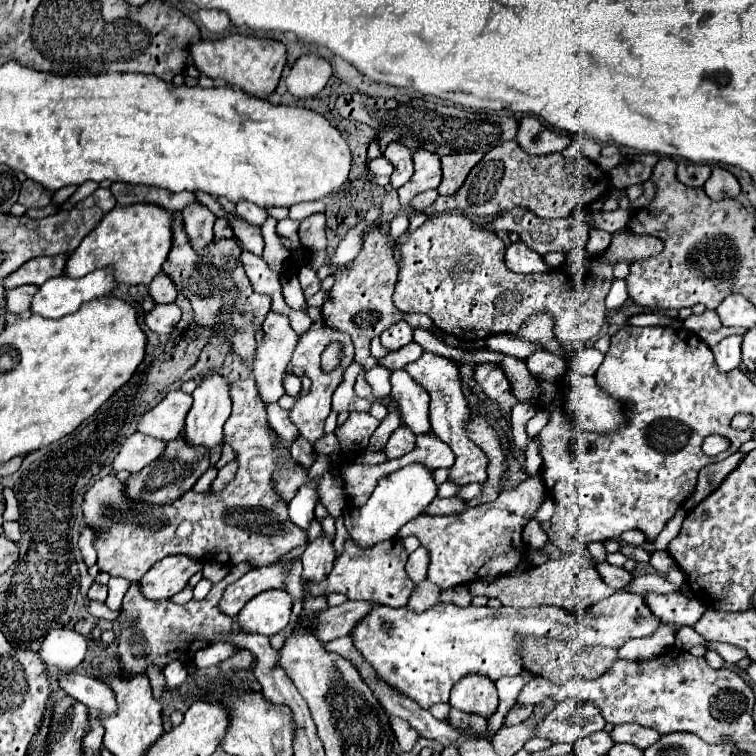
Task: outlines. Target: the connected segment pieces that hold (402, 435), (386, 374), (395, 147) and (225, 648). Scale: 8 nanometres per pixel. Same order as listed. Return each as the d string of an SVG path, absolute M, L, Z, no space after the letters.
M400 426L390 434L390 440L388 440L384 452L388 458L400 458L414 448L414 440L416 440L416 434L410 432L410 428Z
M376 364L374 368L366 370L364 374L366 382L370 384L372 388L373 395L376 399L383 399L391 394L391 384L390 384L390 370Z
M388 144L384 150L384 158L394 164L394 174L390 176L390 184L394 190L404 186L412 178L412 152L402 144Z
M214 644L214 646L208 646L206 650L200 650L194 662L198 668L208 668L208 666L220 664L230 654L232 654L232 644Z

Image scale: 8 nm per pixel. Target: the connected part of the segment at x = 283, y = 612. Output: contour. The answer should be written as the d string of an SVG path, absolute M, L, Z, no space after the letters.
M266 590L254 596L238 614L244 632L258 632L272 636L290 624L292 596L286 590Z

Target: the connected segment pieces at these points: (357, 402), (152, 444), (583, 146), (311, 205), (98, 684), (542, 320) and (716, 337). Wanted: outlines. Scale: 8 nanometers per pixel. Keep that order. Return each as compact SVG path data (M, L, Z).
M354 362L354 364L350 364L348 368L346 368L346 374L344 374L344 380L342 380L342 384L336 388L336 392L334 392L334 396L332 396L332 410L336 410L336 412L368 412L370 410L370 406L372 406L372 402L368 402L368 400L362 400L362 398L358 398L356 394L354 394L354 382L356 382L356 376L358 376L358 372L362 372L364 370L364 366L362 364L358 364L358 362Z
M142 432L132 434L120 448L120 454L114 460L114 470L128 470L140 472L144 466L154 462L166 450L164 440L154 440L154 436L146 436Z
M576 136L570 144L570 148L562 150L562 156L596 160L596 158L600 158L600 150L602 150L602 144L598 144L596 140L590 140L586 136Z
M323 200L315 202L302 202L289 208L289 218L302 221L313 213L324 212L325 209L326 206Z
M72 672L60 680L60 686L72 698L84 702L88 706L88 710L106 712L112 716L118 710L118 704L114 700L114 692L112 692L112 688L108 688L108 684L104 680Z
M536 314L536 316L532 316L532 318L528 320L526 328L522 328L522 330L520 330L518 334L514 334L514 336L524 338L524 340L530 340L530 342L536 342L536 344L542 344L544 350L548 350L548 352L552 352L552 354L556 354L556 356L566 358L568 352L562 348L562 344L560 344L558 338L554 336L552 328L554 328L554 322L552 322L552 318L550 318L548 314Z
M722 327L720 330L714 332L708 332L707 330L701 330L697 336L708 346L712 347L716 345L723 338L738 334L743 336L746 332L746 329L743 327Z

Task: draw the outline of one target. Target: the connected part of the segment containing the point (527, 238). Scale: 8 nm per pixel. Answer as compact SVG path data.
M514 208L510 212L504 212L500 214L492 224L486 224L484 228L488 230L508 230L508 232L516 232L520 236L520 240L532 248L534 252L538 254L546 254L546 252L570 252L578 246L586 246L588 244L588 232L590 228L580 222L578 218L574 216L568 216L568 218L558 218L558 220L546 220L546 218L538 218L534 216L532 212L524 210L524 208Z

